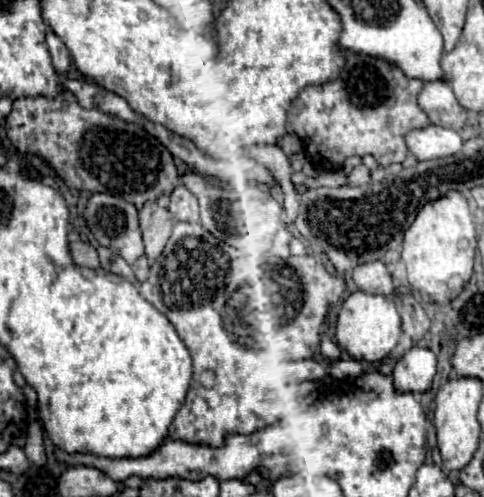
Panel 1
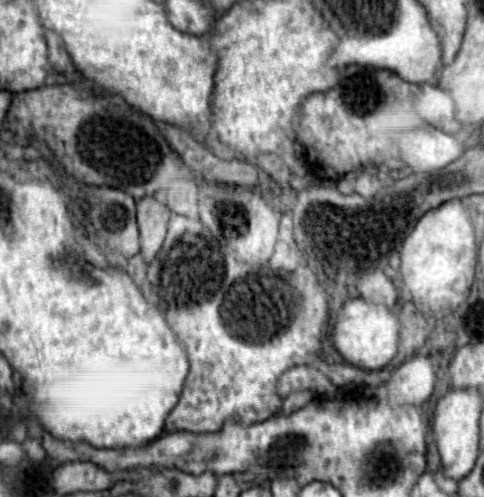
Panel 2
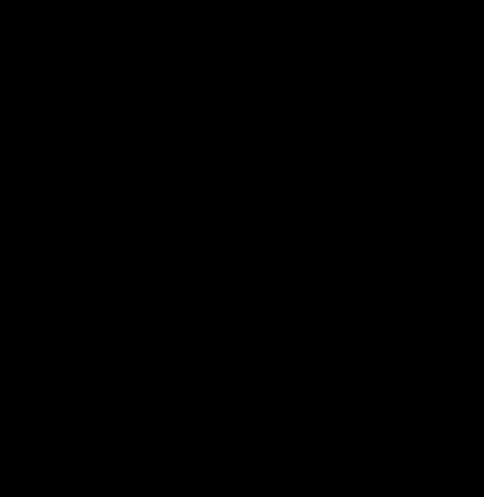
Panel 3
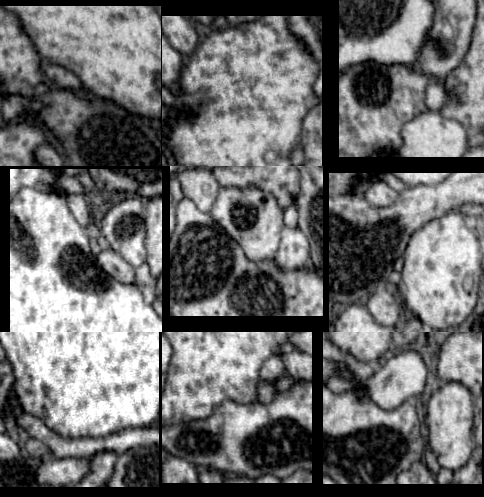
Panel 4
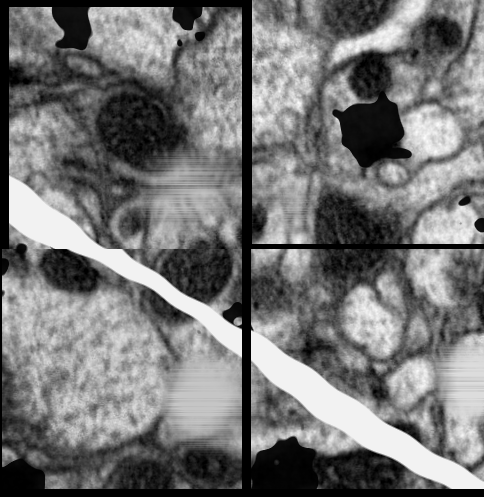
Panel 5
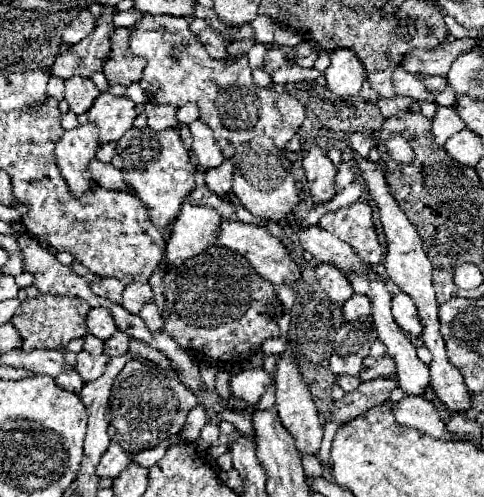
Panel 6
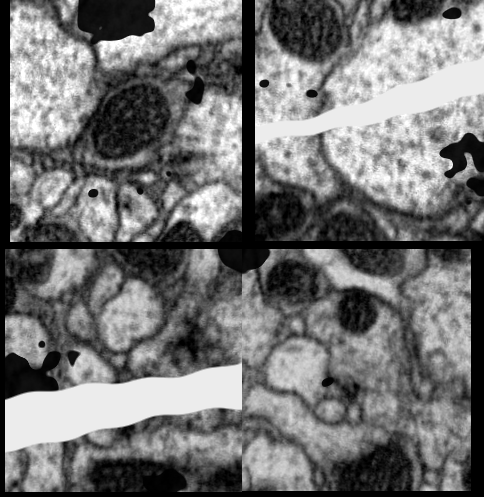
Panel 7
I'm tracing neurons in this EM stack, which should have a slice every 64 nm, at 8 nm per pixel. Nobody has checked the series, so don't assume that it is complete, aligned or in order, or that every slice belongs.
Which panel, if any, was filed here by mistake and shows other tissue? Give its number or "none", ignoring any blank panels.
6

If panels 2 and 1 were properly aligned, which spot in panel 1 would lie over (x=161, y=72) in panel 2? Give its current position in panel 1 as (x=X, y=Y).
(x=163, y=79)

